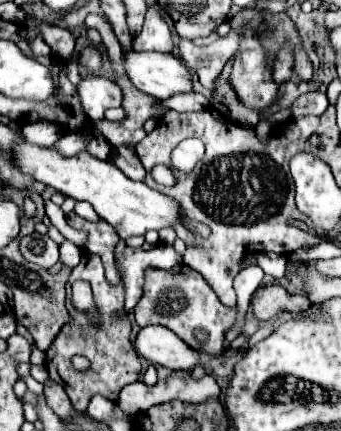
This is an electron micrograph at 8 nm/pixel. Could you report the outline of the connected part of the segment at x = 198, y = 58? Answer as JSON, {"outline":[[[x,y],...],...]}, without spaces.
{"outline":[[[229,32],[225,38],[205,46],[205,48],[195,46],[191,40],[181,40],[179,54],[181,54],[181,60],[185,62],[185,66],[199,76],[201,84],[207,90],[213,90],[213,82],[221,74],[227,60],[235,54],[237,42],[239,40],[237,40],[235,32]]]}

